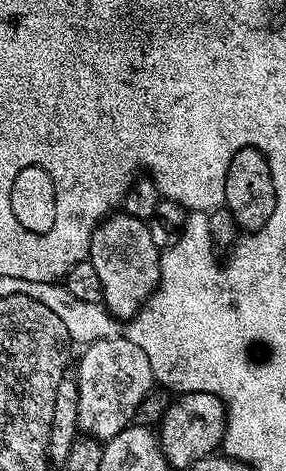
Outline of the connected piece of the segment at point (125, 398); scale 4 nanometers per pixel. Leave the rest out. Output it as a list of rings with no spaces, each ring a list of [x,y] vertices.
[[[115,337],[112,339],[101,339],[89,344],[85,348],[82,360],[78,363],[76,374],[78,377],[78,426],[89,438],[105,441],[116,437],[125,427],[134,423],[134,414],[144,401],[146,394],[155,386],[152,365],[148,365],[148,357],[140,345],[132,341]]]

